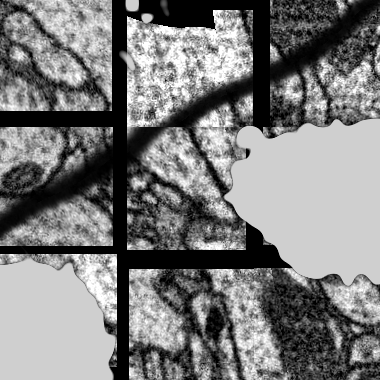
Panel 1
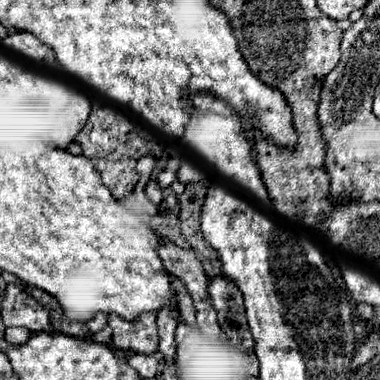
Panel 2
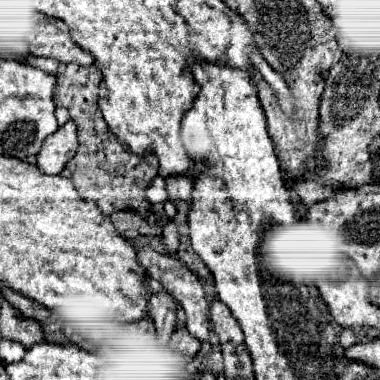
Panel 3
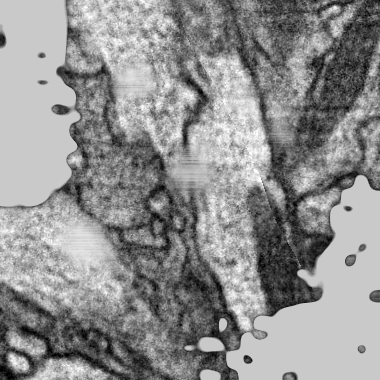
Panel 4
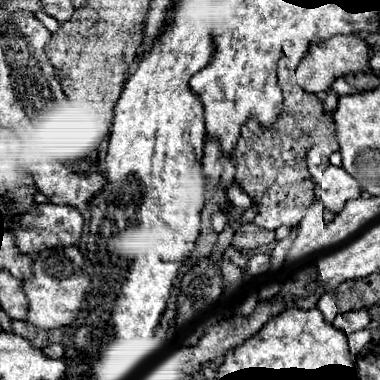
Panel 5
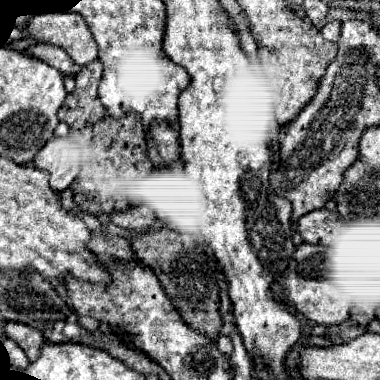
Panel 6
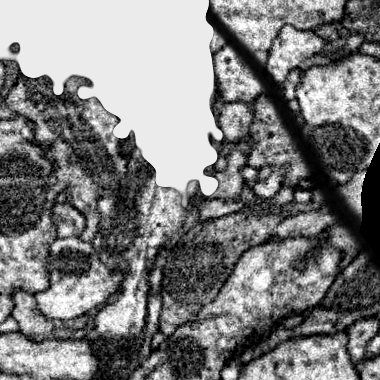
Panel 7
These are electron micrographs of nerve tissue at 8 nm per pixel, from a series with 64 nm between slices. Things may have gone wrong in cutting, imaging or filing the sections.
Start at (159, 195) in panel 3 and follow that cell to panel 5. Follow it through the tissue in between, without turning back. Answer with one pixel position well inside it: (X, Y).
(238, 199)

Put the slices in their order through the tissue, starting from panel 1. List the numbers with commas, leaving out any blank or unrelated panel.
1, 2, 3, 4, 5, 6, 7

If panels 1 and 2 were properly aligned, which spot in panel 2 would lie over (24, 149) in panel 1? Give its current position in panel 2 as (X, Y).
(27, 88)

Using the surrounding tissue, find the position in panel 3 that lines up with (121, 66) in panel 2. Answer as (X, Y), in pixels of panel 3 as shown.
(130, 48)

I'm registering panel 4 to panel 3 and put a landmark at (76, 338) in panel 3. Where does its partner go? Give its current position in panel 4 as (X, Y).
(82, 350)

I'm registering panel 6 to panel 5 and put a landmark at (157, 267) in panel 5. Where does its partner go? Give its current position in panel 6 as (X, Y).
(231, 258)

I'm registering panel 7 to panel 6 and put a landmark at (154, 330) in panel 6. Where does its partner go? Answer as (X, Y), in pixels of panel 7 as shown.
(230, 325)

